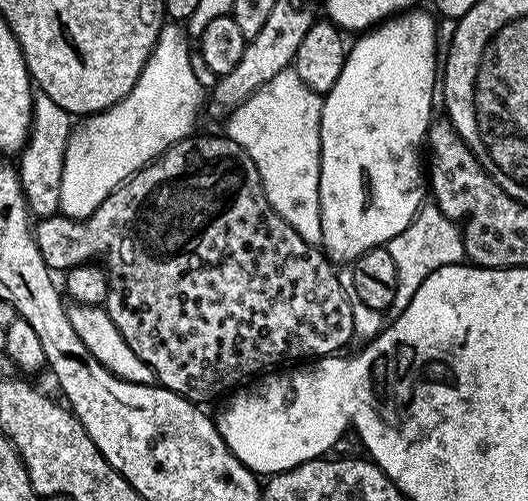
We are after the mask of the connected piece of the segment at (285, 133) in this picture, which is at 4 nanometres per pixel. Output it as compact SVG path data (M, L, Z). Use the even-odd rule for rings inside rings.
M292 67L279 71L275 79L256 89L253 94L228 114L224 132L255 163L261 176L263 191L275 212L303 239L307 244L317 247L323 239L323 223L321 222L321 208L319 207L319 171L321 170L321 103L322 94L311 91L303 79Z

